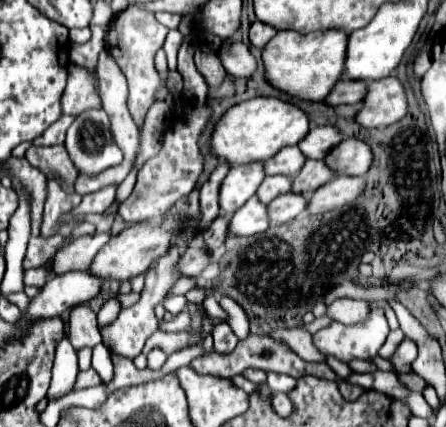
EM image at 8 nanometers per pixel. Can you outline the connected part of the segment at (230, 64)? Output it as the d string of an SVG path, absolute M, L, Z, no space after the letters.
M233 43L233 47L229 47L229 51L225 51L225 55L219 55L219 59L221 59L225 71L229 71L229 75L233 75L233 77L247 79L257 71L257 59L249 51L249 47L243 43Z

